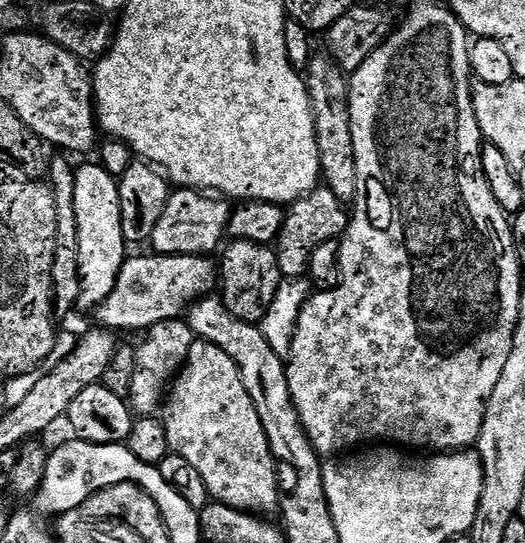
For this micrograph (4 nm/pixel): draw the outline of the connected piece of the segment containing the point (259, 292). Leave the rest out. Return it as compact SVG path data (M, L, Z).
M231 239L225 248L221 253L222 260L220 259L221 302L228 314L240 318L240 322L261 325L268 314L268 306L272 306L272 298L276 298L276 290L280 290L284 279L278 265L278 253L269 244L247 240Z

